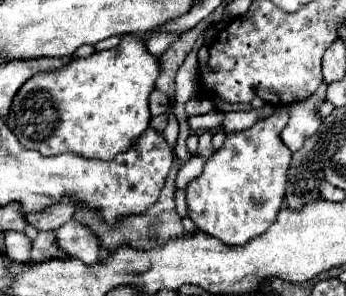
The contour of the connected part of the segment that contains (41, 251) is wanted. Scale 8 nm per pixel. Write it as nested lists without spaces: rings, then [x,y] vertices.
[[[45,231],[45,233],[39,233],[39,237],[33,241],[31,257],[27,263],[43,263],[47,259],[57,257],[57,253],[59,253],[59,247],[53,241],[53,231]]]

